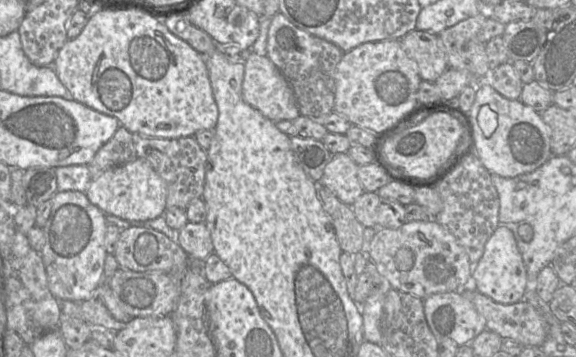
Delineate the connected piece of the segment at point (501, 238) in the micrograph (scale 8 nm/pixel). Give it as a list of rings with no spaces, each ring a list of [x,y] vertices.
[[[499,225],[485,244],[477,264],[471,263],[471,275],[476,281],[476,290],[497,303],[512,304],[524,299],[527,282],[526,268],[513,232]]]

